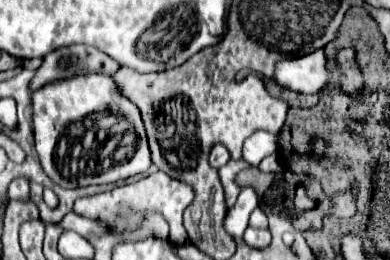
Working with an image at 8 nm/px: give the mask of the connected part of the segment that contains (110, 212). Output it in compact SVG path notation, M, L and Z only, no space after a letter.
M154 172L148 178L142 178L134 184L114 188L112 192L88 196L88 198L78 198L74 204L74 212L80 216L86 216L86 218L96 218L100 222L108 222L110 234L122 234L122 232L132 230L142 220L144 212L154 210L168 220L170 242L172 244L184 244L188 240L188 236L186 236L184 226L182 226L182 214L184 214L184 208L192 202L192 196L194 194L192 194L192 188L188 184L174 180L164 172Z

